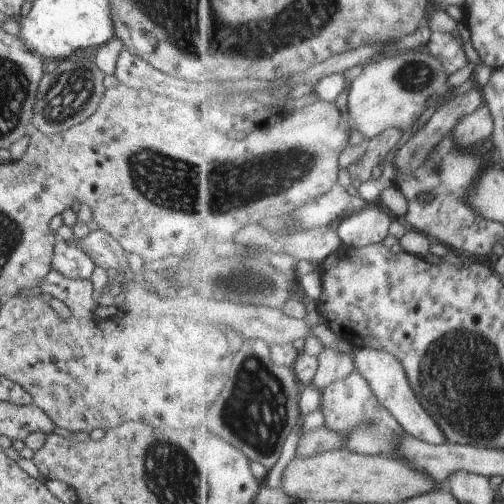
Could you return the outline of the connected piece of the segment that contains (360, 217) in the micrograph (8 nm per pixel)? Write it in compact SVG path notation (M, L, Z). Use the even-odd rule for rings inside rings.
M373 202L360 212L347 216L337 230L346 246L367 247L390 241L389 228L394 219L386 206Z

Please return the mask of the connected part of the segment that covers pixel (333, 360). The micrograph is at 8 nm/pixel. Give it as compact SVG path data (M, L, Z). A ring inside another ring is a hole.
M325 347L318 358L319 368L313 384L321 391L349 378L356 370L354 358L345 352L337 352L335 348Z

